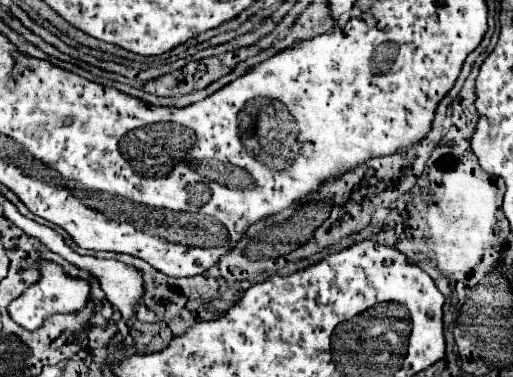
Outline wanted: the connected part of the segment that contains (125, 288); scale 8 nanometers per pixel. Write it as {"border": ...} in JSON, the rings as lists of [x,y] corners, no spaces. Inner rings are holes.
{"border":[[[96,257],[92,275],[100,279],[108,301],[122,313],[124,319],[136,315],[138,299],[144,295],[144,279],[136,267],[130,267],[116,259]]]}

